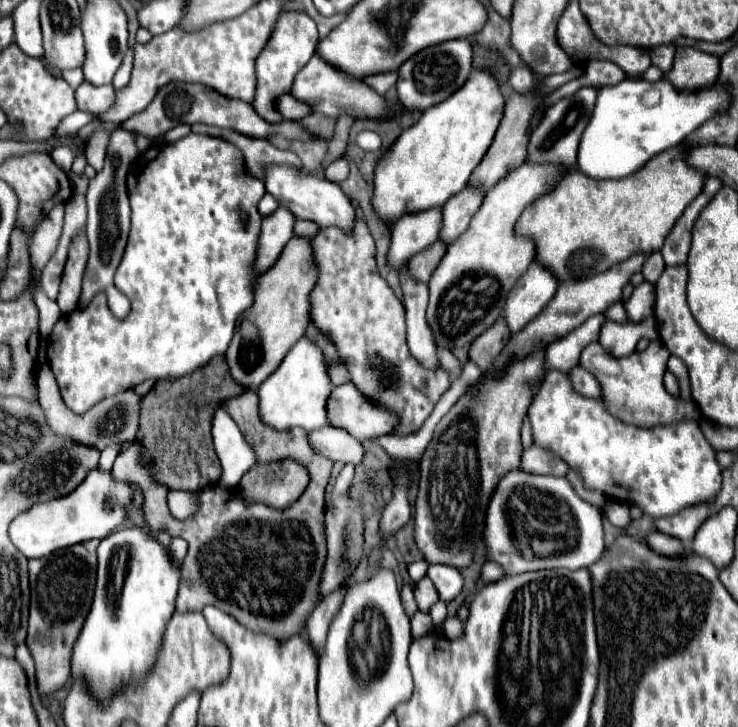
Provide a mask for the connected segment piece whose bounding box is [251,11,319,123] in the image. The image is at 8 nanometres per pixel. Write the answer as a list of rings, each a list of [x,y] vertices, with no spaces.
[[[283,11],[277,17],[275,29],[271,33],[271,37],[267,39],[267,45],[263,47],[263,51],[259,53],[257,61],[255,61],[255,73],[257,73],[257,87],[255,87],[255,99],[253,99],[253,109],[259,113],[259,117],[263,117],[265,121],[273,121],[279,123],[283,117],[277,107],[275,101],[277,97],[291,93],[295,75],[303,69],[303,65],[311,59],[311,53],[315,53],[319,43],[319,33],[317,33],[317,25],[315,21],[301,13],[301,11]]]

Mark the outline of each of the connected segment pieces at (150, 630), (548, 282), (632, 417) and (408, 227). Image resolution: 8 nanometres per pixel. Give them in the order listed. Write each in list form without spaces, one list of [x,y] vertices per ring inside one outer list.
[[[145,527],[121,529],[105,537],[97,549],[99,555],[99,571],[97,571],[97,587],[91,613],[83,625],[79,641],[75,643],[71,677],[83,677],[99,697],[111,697],[115,689],[121,687],[125,679],[141,681],[155,663],[159,653],[159,645],[165,633],[165,625],[175,611],[175,597],[179,587],[179,565],[171,557],[169,547],[159,543],[155,535],[151,535]]]
[[[533,261],[523,277],[515,283],[507,297],[507,305],[503,309],[503,317],[511,329],[511,333],[521,331],[529,321],[533,321],[543,307],[551,301],[557,291],[557,277],[543,265]]]
[[[651,341],[649,347],[641,353],[631,353],[629,357],[617,359],[603,351],[599,343],[587,345],[581,353],[579,365],[593,373],[593,377],[601,385],[601,399],[607,411],[625,421],[627,425],[635,427],[653,427],[661,423],[671,423],[679,419],[699,419],[699,411],[691,401],[683,401],[679,397],[671,397],[663,387],[663,373],[667,369],[667,347],[661,341]]]
[[[425,209],[415,213],[405,213],[397,219],[391,231],[389,263],[399,267],[409,261],[413,253],[423,251],[427,245],[439,239],[443,227],[443,209]]]

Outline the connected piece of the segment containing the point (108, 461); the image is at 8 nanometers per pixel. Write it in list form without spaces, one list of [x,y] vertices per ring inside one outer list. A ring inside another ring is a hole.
[[[109,445],[107,449],[101,451],[99,465],[103,465],[103,469],[111,469],[113,467],[113,461],[117,459],[119,453],[121,453],[121,445]]]

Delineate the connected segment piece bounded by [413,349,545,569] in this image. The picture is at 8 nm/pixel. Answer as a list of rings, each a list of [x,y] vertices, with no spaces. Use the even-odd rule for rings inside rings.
[[[539,349],[525,361],[509,365],[499,381],[487,381],[487,385],[479,381],[479,395],[463,393],[437,423],[435,435],[419,463],[421,477],[415,501],[413,539],[427,563],[443,563],[455,569],[473,565],[475,545],[483,541],[489,499],[501,477],[521,469],[521,421],[537,391],[537,385],[527,389],[527,381],[539,381],[543,357],[545,351]]]

